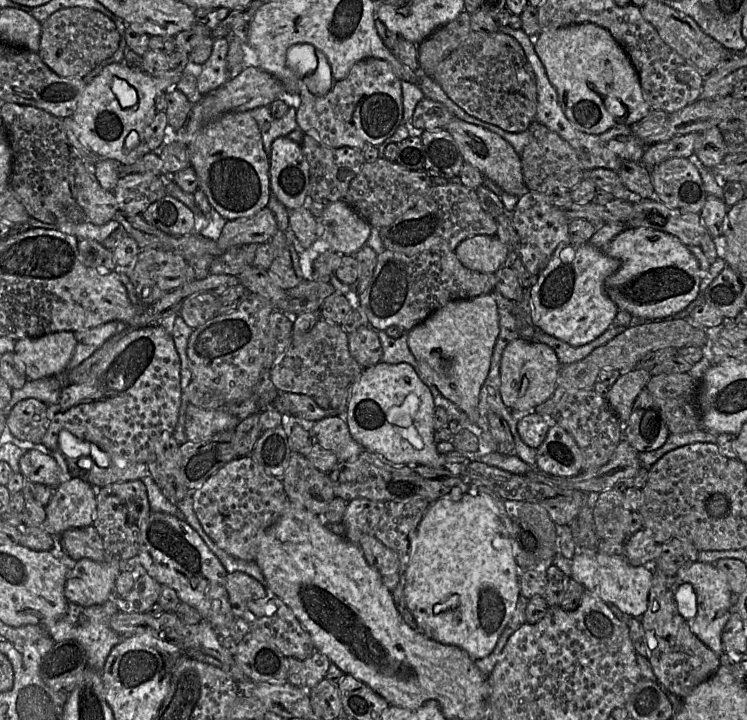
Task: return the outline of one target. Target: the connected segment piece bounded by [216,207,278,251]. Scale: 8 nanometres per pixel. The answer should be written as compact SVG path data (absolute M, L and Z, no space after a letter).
M265 207L253 216L227 220L216 241L226 251L245 244L268 242L277 231L273 212Z

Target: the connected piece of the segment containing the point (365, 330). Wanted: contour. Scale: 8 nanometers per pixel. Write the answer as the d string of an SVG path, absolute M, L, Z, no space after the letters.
M363 325L348 334L348 346L353 358L362 368L381 361L383 349L377 331L369 325Z

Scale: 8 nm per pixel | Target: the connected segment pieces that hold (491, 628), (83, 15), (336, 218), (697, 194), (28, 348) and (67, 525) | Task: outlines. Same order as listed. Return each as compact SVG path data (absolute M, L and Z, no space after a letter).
M465 494L459 501L438 499L430 503L410 542L409 563L404 575L405 603L416 620L419 631L434 641L463 649L473 660L484 658L494 650L501 634L512 618L520 597L518 566L513 556L512 540L509 536L505 525L501 524L500 520L488 508L484 500L478 496Z
M84 7L62 8L42 23L39 56L61 77L86 76L118 49L120 34L115 22L102 12Z
M344 200L330 202L318 220L319 246L354 255L367 245L371 225Z
M670 158L651 169L656 198L671 208L699 213L707 193L698 169L688 158Z
M59 331L15 341L14 355L29 380L51 377L63 371L76 346L75 333Z
M82 477L62 481L46 506L45 528L58 539L68 529L93 525L97 509L96 492Z

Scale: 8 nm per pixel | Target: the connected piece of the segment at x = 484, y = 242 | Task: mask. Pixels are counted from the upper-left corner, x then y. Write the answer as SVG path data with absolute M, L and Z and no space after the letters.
M495 235L468 237L458 244L455 253L466 268L481 273L496 273L510 261L510 249Z

